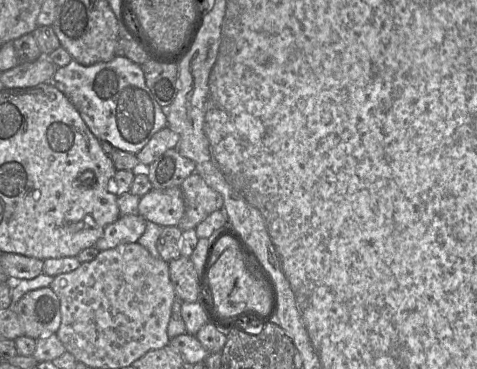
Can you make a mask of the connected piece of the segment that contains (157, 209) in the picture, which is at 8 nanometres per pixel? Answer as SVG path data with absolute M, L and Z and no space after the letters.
M181 187L151 189L140 197L138 214L160 226L178 226L184 216L185 202Z

